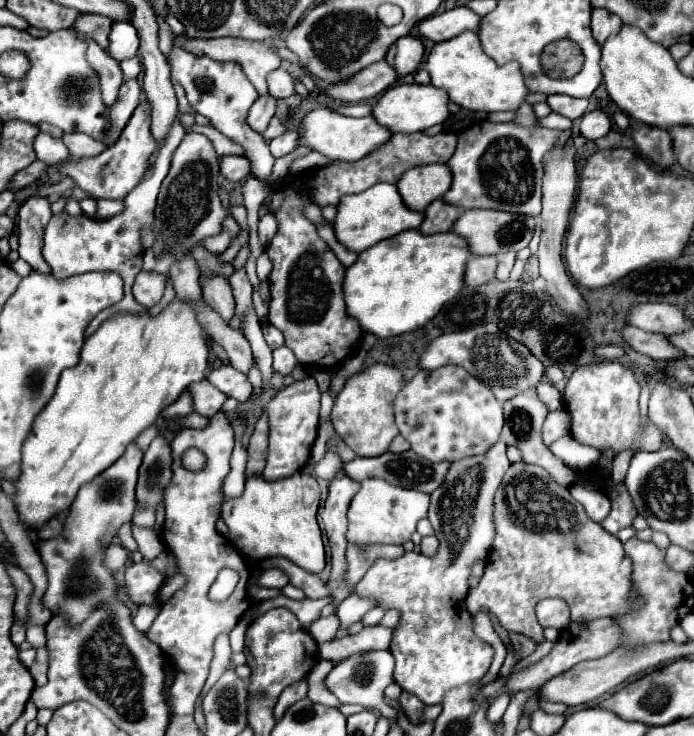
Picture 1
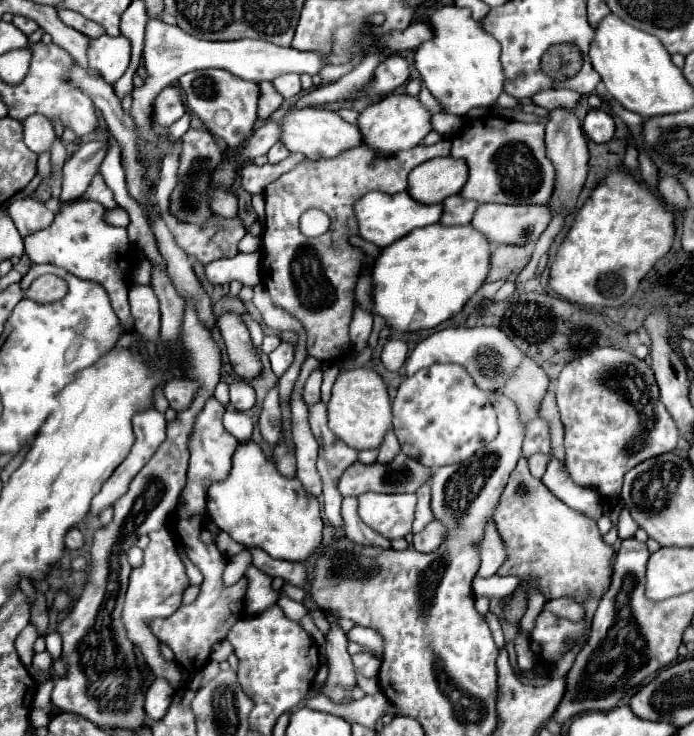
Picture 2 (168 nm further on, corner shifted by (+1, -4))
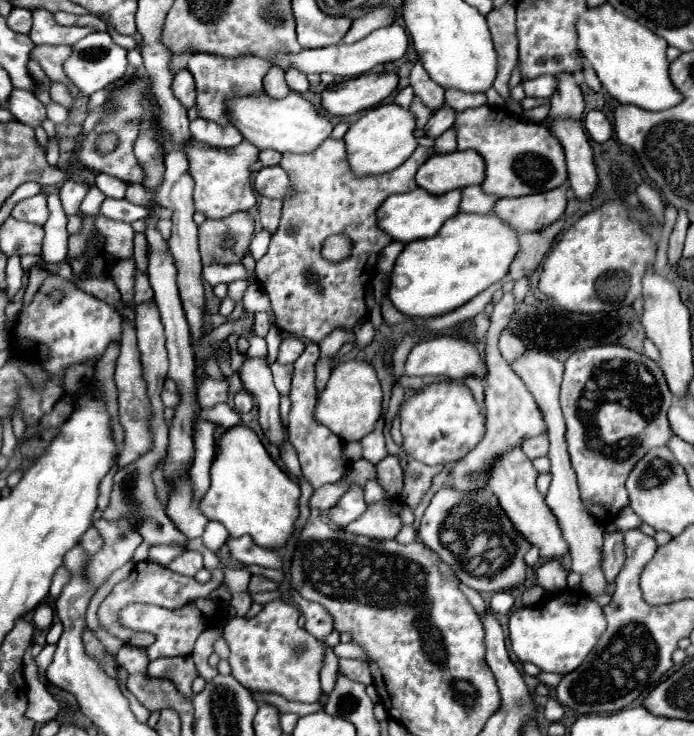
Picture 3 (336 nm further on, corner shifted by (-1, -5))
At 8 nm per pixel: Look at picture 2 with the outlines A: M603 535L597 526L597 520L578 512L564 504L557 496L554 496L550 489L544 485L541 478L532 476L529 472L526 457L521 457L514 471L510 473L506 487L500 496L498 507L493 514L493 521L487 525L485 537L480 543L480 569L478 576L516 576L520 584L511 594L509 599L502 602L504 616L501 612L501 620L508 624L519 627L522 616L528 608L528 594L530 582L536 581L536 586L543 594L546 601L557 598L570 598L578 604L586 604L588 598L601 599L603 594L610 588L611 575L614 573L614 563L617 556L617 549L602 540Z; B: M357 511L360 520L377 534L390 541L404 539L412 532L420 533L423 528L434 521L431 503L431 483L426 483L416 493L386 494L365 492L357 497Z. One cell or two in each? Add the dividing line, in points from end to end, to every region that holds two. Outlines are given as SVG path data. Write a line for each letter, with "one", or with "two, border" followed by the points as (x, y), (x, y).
A: two, border (494, 521), (494, 526), (506, 555), (497, 569), (497, 573)
B: two, border (416, 493), (416, 504), (412, 522), (413, 531)

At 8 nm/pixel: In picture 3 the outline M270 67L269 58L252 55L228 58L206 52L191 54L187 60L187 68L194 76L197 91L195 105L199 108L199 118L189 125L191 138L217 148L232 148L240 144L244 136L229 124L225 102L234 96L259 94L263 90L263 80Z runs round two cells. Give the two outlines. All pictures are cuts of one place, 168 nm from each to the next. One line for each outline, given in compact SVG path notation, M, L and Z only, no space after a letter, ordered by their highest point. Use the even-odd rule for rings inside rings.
M200 52L189 56L187 68L194 76L199 108L199 117L215 121L218 125L229 125L225 102L234 96L259 94L263 90L263 80L266 72L270 70L271 60L257 56L247 55L228 58L212 53Z
M202 117L191 121L189 128L192 139L210 147L232 148L244 140L240 131L231 124L222 126Z

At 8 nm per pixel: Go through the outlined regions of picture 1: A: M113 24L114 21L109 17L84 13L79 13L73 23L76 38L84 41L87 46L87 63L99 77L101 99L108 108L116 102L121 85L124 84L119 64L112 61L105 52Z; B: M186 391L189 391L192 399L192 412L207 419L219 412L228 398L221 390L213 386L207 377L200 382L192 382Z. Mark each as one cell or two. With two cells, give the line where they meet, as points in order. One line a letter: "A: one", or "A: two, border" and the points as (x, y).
A: two, border (76, 31), (88, 34), (104, 49)
B: one

